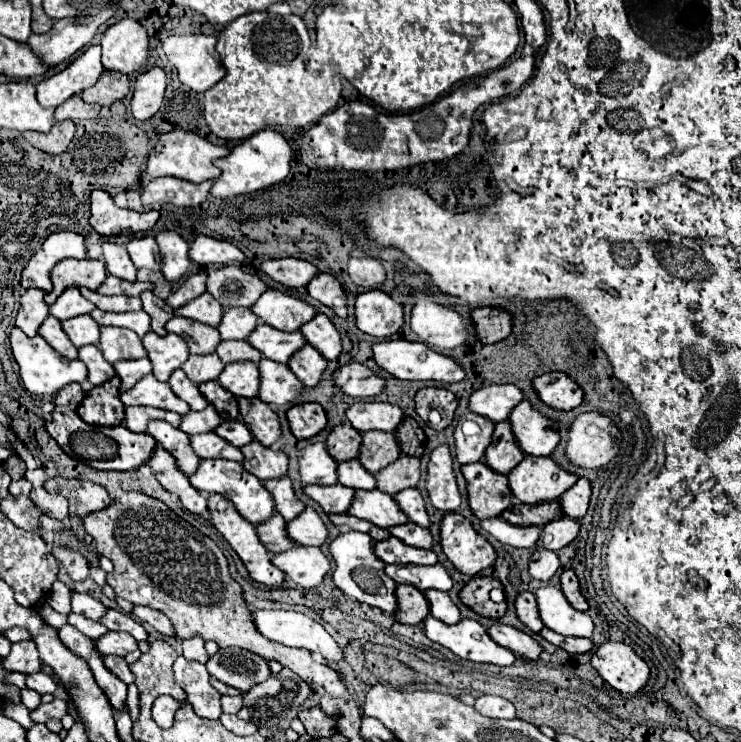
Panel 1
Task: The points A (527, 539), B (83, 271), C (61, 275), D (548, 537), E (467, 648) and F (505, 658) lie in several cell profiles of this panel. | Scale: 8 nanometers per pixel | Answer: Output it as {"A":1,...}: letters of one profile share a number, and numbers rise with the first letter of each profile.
{"A":1,"B":2,"C":2,"D":3,"E":4,"F":4}

